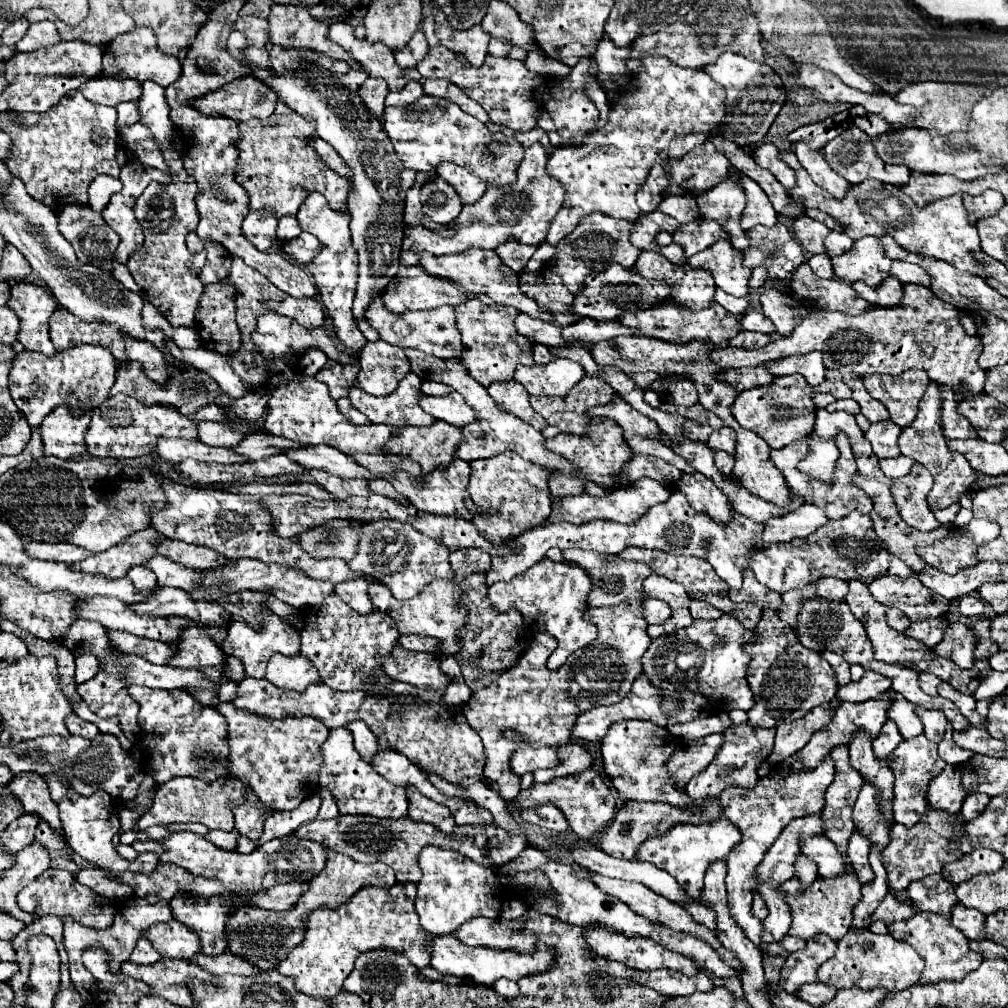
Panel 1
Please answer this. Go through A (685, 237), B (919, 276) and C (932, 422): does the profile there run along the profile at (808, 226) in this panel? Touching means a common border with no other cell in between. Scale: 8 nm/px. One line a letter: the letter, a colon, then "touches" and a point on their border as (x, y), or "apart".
A: apart
B: apart
C: apart

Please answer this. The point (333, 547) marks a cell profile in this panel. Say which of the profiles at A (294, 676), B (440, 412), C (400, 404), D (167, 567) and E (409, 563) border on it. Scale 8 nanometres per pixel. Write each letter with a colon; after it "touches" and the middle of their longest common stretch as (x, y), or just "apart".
A: apart
B: apart
C: apart
D: apart
E: touches (358, 542)

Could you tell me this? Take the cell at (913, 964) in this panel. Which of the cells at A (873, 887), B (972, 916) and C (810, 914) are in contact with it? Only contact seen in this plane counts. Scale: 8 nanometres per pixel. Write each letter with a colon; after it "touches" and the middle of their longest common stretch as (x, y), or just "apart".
A: touches (859, 928)
B: apart
C: touches (843, 935)

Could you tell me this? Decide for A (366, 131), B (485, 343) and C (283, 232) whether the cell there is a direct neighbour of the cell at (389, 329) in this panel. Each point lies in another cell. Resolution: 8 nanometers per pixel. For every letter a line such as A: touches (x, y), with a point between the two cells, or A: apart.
A: touches (371, 302)
B: touches (458, 331)
C: apart

